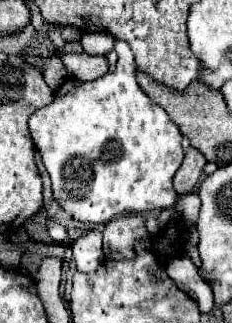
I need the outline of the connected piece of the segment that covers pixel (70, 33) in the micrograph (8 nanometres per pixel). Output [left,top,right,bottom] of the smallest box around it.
[47,24,83,44]

